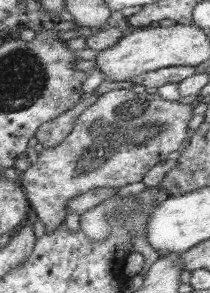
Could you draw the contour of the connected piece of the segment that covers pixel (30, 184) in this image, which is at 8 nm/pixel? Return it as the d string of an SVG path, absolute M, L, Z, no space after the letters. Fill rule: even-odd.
M114 89L103 93L93 101L83 112L82 115L78 117L72 132L64 139L63 143L58 144L54 148L44 148L38 155L38 161L32 164L29 169L20 173L20 185L26 191L26 196L29 197L30 204L33 205L35 212L35 218L40 220L46 227L45 231L54 231L57 226L63 223L66 217L67 202L68 200L74 199L79 195L97 189L97 188L121 188L136 182L142 182L144 176L147 172L152 169L155 165L160 162L166 162L170 159L170 153L178 151L184 141L188 139L188 121L192 119L192 107L190 105L182 105L179 101L164 101L158 93L156 94L144 94L144 93L134 93L129 89Z

